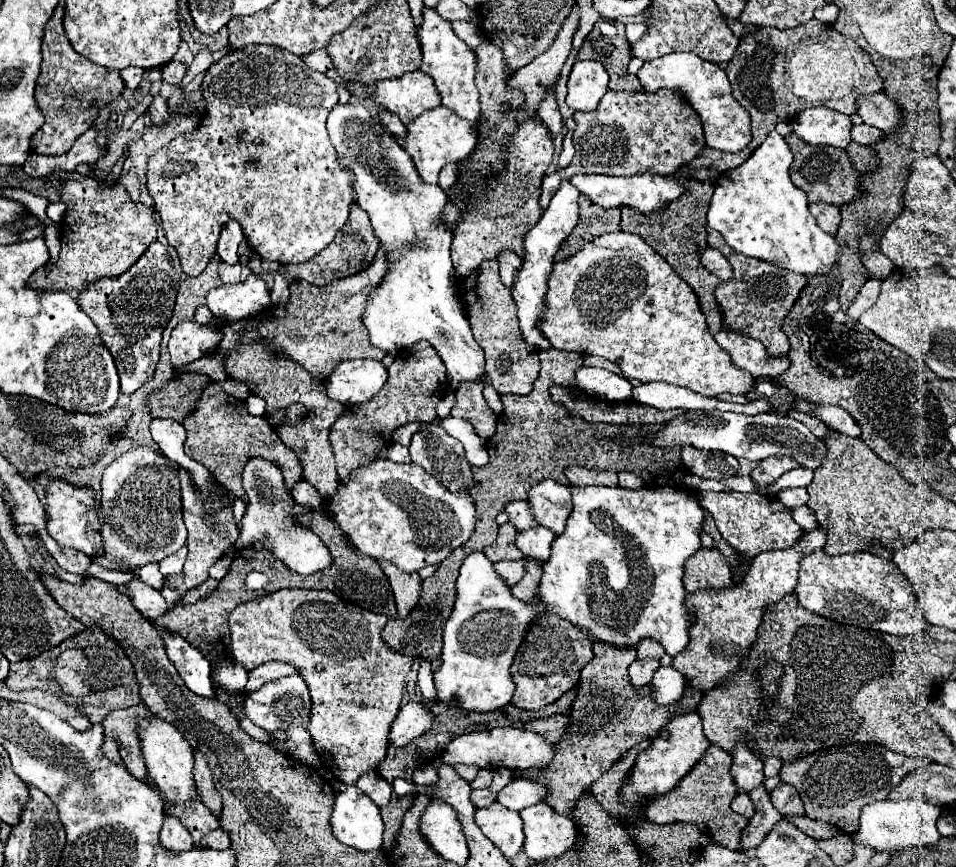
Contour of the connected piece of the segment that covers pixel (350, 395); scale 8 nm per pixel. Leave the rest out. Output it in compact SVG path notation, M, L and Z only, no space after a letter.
M348 360L340 362L326 380L330 400L344 406L364 404L386 384L386 368L376 360Z

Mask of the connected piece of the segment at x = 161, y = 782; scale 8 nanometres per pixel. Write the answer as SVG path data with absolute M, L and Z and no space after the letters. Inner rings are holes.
M150 714L148 718L138 720L138 736L140 736L140 748L142 756L148 768L148 776L154 780L158 790L168 802L186 802L196 796L196 786L194 786L194 776L192 776L192 748L184 740L184 736L178 732L178 728L164 718L158 718Z

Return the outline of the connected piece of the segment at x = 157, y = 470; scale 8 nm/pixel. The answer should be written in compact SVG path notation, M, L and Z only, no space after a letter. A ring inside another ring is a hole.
M132 448L124 456L116 458L102 476L100 482L100 524L102 524L102 558L94 556L92 562L100 564L106 570L136 570L150 562L160 562L168 554L180 550L186 542L186 528L182 522L182 498L180 498L180 482L178 482L180 466L172 460L156 454L152 448Z

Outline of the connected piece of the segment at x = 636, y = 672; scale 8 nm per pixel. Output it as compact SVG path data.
M636 660L630 664L630 680L636 688L644 686L644 684L650 684L652 682L652 676L656 672L656 668L660 666L660 660Z

